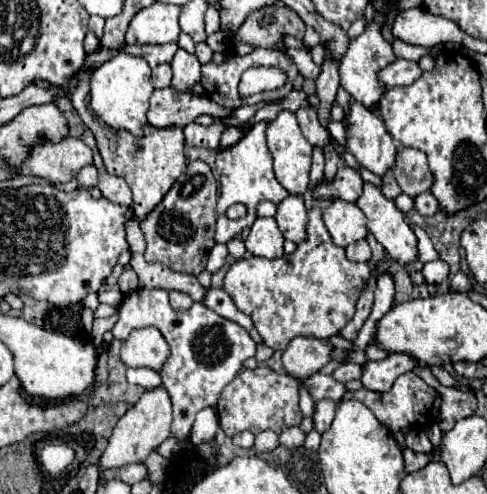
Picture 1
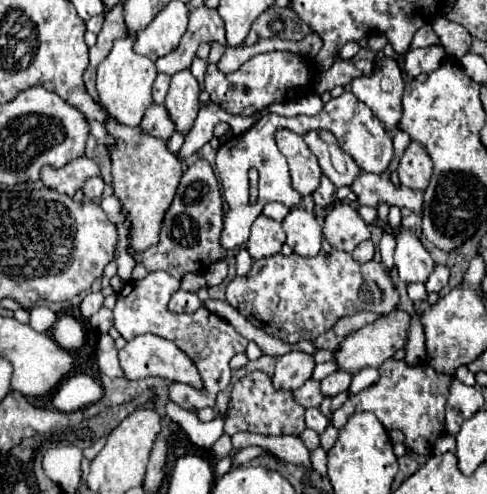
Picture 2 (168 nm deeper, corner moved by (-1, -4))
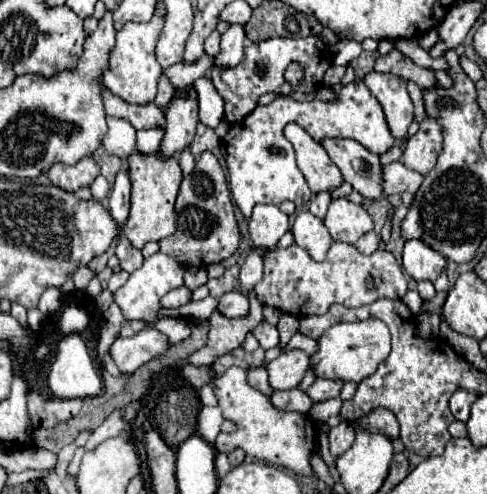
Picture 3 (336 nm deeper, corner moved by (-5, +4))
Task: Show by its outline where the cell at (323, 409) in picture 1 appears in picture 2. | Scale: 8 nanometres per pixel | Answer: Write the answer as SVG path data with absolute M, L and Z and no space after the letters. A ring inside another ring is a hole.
M329 426L323 434L321 434L321 448L325 450L325 452L329 452L329 448L333 448L333 444L335 444L335 440L337 440L337 428L333 428L333 426Z

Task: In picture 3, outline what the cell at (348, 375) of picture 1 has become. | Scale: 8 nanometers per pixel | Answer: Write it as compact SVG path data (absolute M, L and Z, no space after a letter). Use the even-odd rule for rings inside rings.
M317 378L315 384L307 390L309 396L313 396L313 402L323 402L329 398L337 398L341 388L343 388L343 380L331 380L331 378Z

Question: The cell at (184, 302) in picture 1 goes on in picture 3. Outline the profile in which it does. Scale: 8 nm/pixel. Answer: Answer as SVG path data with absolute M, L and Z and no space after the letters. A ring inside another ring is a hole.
M179 286L161 298L163 308L181 308L189 302L191 302L191 290L185 286Z

